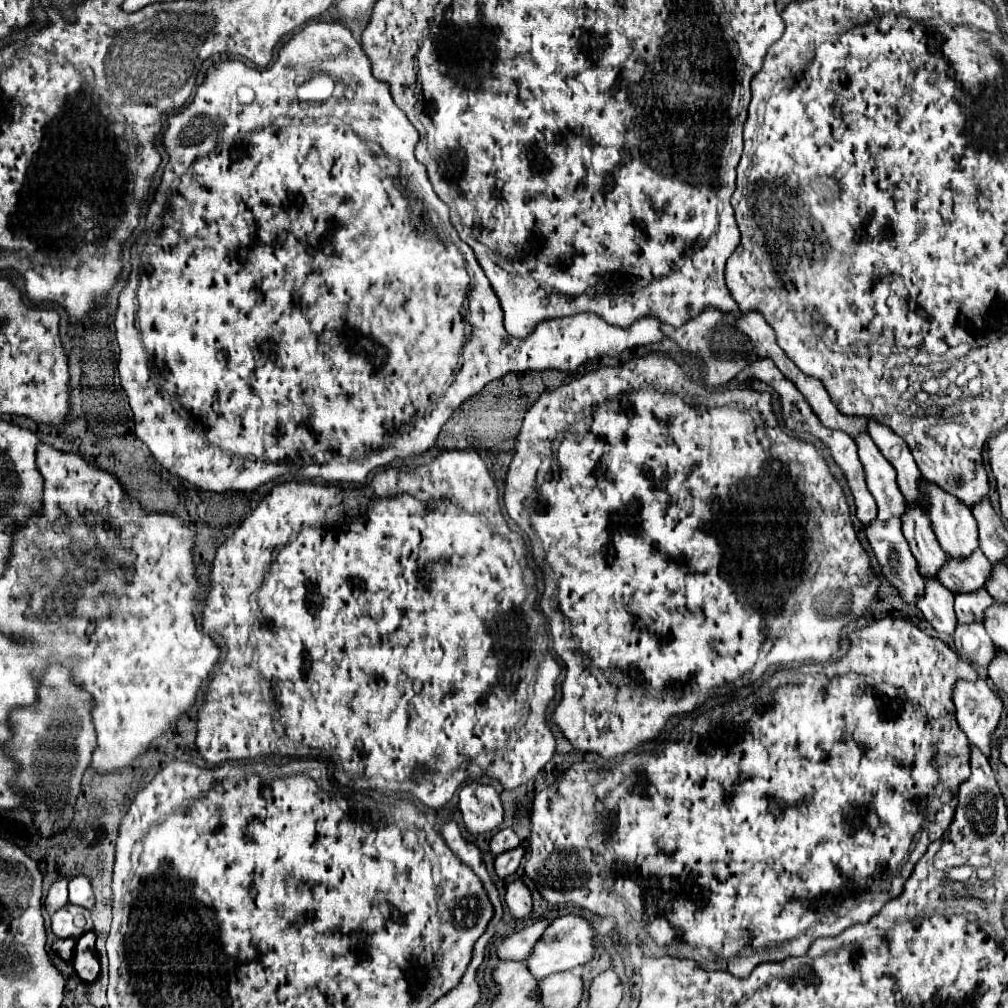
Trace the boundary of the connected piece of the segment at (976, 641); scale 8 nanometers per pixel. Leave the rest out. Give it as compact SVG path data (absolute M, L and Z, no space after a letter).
M973 624L973 626L957 626L955 628L955 646L957 654L971 664L979 666L989 666L989 662L995 658L995 644L991 642L989 634L985 632L983 624Z

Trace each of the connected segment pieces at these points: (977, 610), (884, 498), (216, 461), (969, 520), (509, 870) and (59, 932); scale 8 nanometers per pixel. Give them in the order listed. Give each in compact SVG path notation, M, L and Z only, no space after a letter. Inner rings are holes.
M977 590L975 594L957 594L955 596L955 612L957 620L961 624L971 622L983 622L985 610L993 604L993 598L987 594L987 590Z
M865 434L859 438L859 458L867 474L867 486L879 506L879 520L885 522L889 518L901 518L907 510L903 502L903 494L897 486L895 468L879 454L879 448L871 442L871 436Z
M339 22L307 24L305 28L295 32L287 44L281 46L277 60L265 70L247 68L239 60L225 60L225 62L211 64L205 72L201 86L197 86L193 100L187 106L183 106L181 112L167 118L159 142L169 154L169 162L163 170L155 198L149 204L145 230L130 247L131 257L139 258L141 264L130 272L129 280L119 294L119 308L115 312L117 342L121 348L117 366L119 366L121 386L129 396L129 404L135 416L135 434L149 446L155 460L167 472L187 480L189 484L195 482L197 488L213 490L213 492L257 490L259 486L263 486L261 482L269 482L279 476L309 478L309 480L323 478L327 482L365 484L367 476L375 472L375 468L389 466L397 458L403 460L403 466L411 466L421 454L429 452L437 442L441 426L453 414L453 410L457 410L463 404L463 400L479 394L491 380L497 380L509 372L525 372L525 370L549 370L549 368L577 370L585 360L597 356L619 356L621 352L631 350L635 346L647 346L665 338L661 332L661 322L655 322L655 318L641 318L629 328L619 328L607 324L595 314L575 314L575 316L543 320L535 326L535 330L527 338L511 338L505 332L503 312L499 300L495 298L495 292L491 290L491 284L487 282L487 276L477 264L473 250L465 246L465 242L461 242L455 228L453 228L455 244L451 242L449 208L433 192L425 166L419 164L413 156L413 148L417 140L419 134L413 128L413 124L407 120L407 116L395 106L389 94L389 84L373 78L371 62L365 56L361 44L353 38L349 28L345 28ZM317 72L335 76L337 82L343 82L353 92L353 100L347 114L349 122L345 122L343 118L333 118L331 122L325 124L313 122L311 126L309 124L303 126L303 122L297 126L295 122L287 124L283 114L289 110L291 100L295 100L295 90L299 86L297 80L301 78L307 80ZM255 140L257 142L271 140L271 144L269 148L259 150L261 154L253 154L251 142ZM239 142L245 144L247 154L237 154Z
M923 480L923 486L931 490L931 526L949 558L967 558L979 548L977 536L977 520L971 510L959 506L951 494L931 486L931 482Z
M519 846L519 848L515 848L515 850L511 850L511 852L501 854L499 858L495 858L495 872L497 872L497 876L505 880L507 876L515 874L515 870L519 868L519 862L521 862L523 854L525 854L525 850Z
M67 904L61 910L57 910L57 914L53 914L51 920L53 920L53 934L57 938L79 938L79 936L83 936L85 932L89 932L93 928L91 912L85 910L85 908L73 906L73 904ZM77 916L85 918L83 926L75 924Z

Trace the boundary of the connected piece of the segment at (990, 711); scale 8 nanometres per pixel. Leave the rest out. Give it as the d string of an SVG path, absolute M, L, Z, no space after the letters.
M981 678L977 682L957 682L953 702L959 728L967 734L971 746L979 748L989 758L993 746L991 738L999 726L1003 702Z

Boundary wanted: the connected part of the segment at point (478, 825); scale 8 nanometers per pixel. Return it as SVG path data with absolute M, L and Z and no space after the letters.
M471 782L461 788L459 796L459 810L463 814L463 824L469 834L477 836L501 826L503 806L495 788Z

